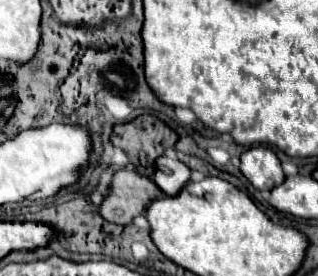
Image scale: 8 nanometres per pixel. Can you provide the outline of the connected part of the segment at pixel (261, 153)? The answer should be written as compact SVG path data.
M253 147L241 155L241 173L259 191L271 191L285 181L281 163L269 147Z

